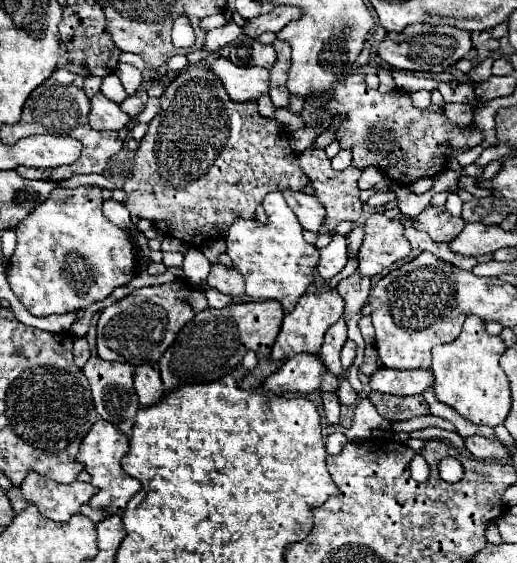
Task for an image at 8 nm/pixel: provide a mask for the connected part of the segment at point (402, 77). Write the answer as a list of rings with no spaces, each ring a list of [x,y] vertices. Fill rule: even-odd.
[[[392,71],[392,75],[396,77],[396,85],[398,85],[398,89],[410,91],[410,93],[414,93],[421,89],[432,91],[438,87],[438,83],[433,79],[416,77],[414,73],[408,73],[408,71]]]

